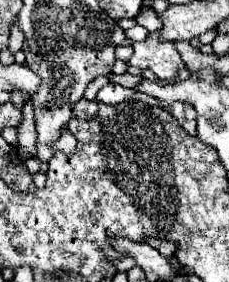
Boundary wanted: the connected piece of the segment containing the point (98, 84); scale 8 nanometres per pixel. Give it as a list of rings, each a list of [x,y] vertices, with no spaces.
[[[100,76],[97,77],[94,81],[92,81],[91,83],[89,83],[89,85],[87,86],[83,97],[90,100],[90,101],[94,101],[96,100],[96,95],[98,93],[98,91],[106,84],[108,83],[112,83],[109,76]]]

